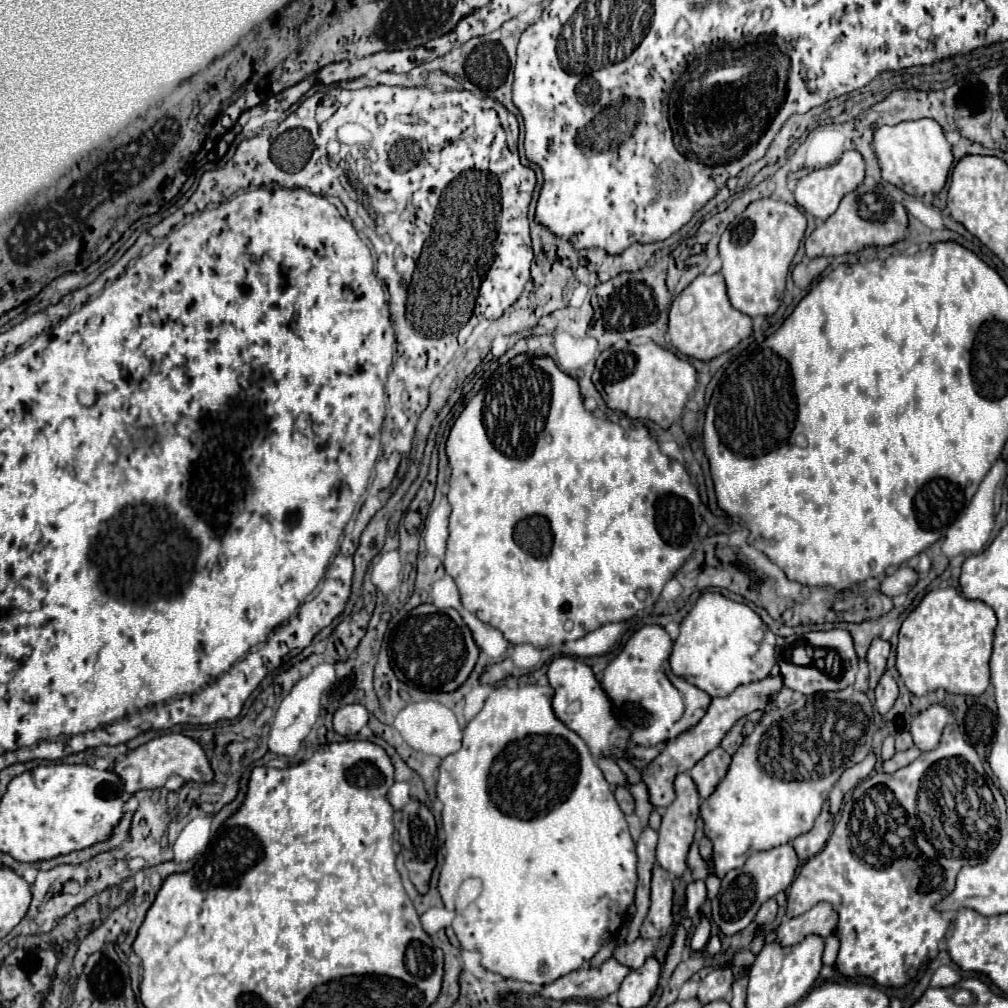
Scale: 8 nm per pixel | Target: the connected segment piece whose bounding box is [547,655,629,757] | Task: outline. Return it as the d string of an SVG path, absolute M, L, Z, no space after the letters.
M561 655L549 663L547 677L549 677L549 685L555 689L555 697L553 697L555 715L569 729L579 733L579 737L583 737L583 741L589 745L589 749L595 757L599 757L599 755L621 757L625 753L629 733L627 733L627 729L621 729L617 725L615 717L611 715L611 703L609 703L607 695L603 693L599 681L595 679L591 667L573 657Z

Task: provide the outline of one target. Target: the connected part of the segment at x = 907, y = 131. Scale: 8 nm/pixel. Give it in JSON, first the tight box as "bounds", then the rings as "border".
{"bounds":[873,119,953,195],"border":[[[915,119],[915,121],[901,121],[897,125],[875,127],[873,151],[879,159],[883,179],[901,187],[909,195],[939,193],[953,165],[951,145],[943,135],[941,125],[935,123],[933,119]]]}

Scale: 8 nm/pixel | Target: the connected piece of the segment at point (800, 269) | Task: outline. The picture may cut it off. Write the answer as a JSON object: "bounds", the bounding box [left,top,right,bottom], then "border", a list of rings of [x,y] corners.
{"bounds":[791,257,829,289],"border":[[[815,257],[815,259],[809,259],[809,261],[803,261],[803,263],[795,265],[795,269],[793,269],[793,273],[791,273],[793,283],[795,283],[797,287],[801,287],[801,289],[809,287],[809,283],[811,283],[815,277],[819,277],[819,275],[825,271],[827,265],[829,265],[827,257]]]}

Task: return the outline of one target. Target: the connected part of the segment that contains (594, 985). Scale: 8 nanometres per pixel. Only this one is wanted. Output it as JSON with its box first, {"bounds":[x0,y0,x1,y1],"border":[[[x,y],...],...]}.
{"bounds":[541,959,629,999],"border":[[[607,959],[605,963],[593,967],[585,965],[541,989],[545,999],[603,999],[615,993],[629,973],[629,967],[621,965],[617,959]]]}

